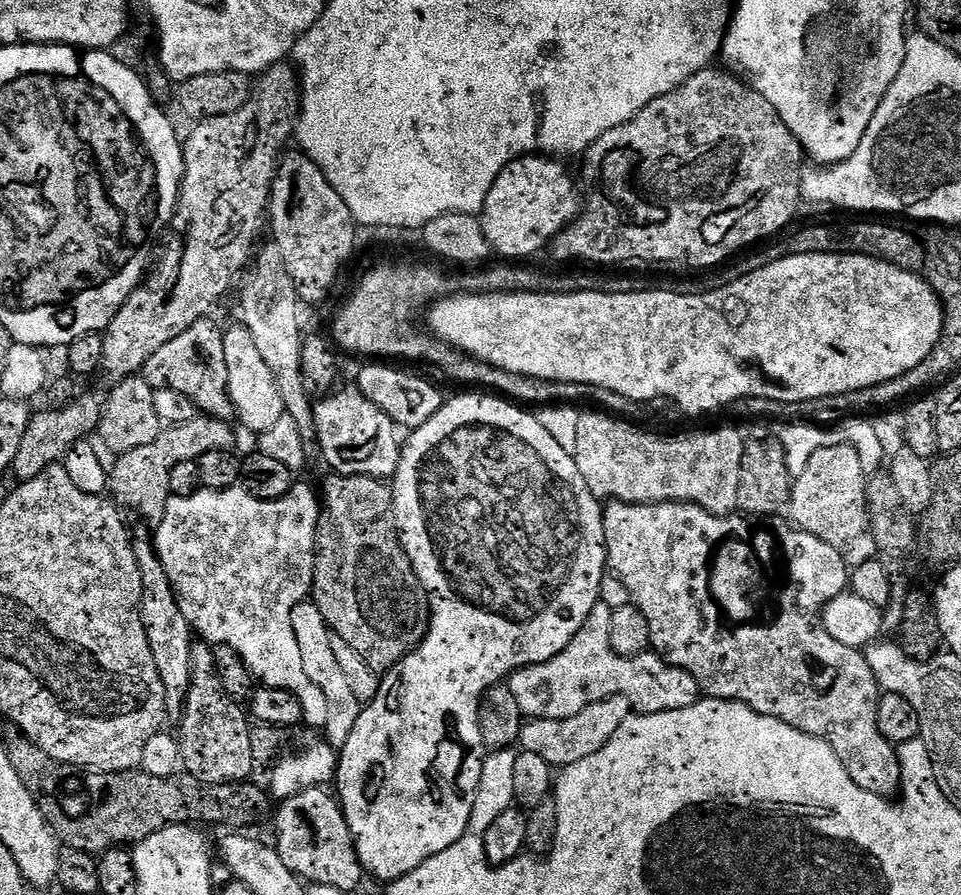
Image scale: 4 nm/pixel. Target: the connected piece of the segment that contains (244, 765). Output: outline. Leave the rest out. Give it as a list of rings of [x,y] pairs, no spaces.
[[[207,643],[192,645],[192,677],[184,702],[184,714],[178,721],[178,743],[182,768],[187,775],[207,784],[238,784],[249,779],[254,769],[254,750],[250,746],[249,717],[237,701],[222,690],[216,673],[212,648]]]

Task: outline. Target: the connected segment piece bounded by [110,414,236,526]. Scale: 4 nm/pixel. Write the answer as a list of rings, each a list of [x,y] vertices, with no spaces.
[[[196,414],[192,420],[182,422],[181,424],[174,424],[168,427],[165,427],[160,433],[158,434],[157,438],[154,440],[154,442],[150,443],[148,446],[140,446],[136,450],[130,450],[129,453],[126,453],[124,455],[117,455],[115,457],[114,462],[116,462],[116,465],[111,465],[110,468],[110,496],[113,501],[121,509],[127,510],[129,513],[137,512],[138,515],[141,516],[143,523],[148,526],[155,526],[157,524],[160,524],[162,522],[162,514],[166,510],[166,506],[168,505],[168,497],[170,495],[169,493],[169,486],[170,486],[170,472],[174,468],[174,466],[178,465],[180,462],[190,462],[191,460],[197,460],[198,458],[202,458],[202,454],[210,454],[210,450],[229,450],[233,447],[232,443],[235,442],[236,436],[234,433],[232,433],[232,427],[233,425],[231,423],[228,423],[225,420],[213,420],[211,416],[206,416],[203,414]]]

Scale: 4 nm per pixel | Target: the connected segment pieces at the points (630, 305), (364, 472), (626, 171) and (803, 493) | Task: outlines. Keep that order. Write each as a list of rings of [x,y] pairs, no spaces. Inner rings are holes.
[[[807,252],[806,254],[798,254],[797,256],[789,254],[780,260],[769,259],[767,263],[768,264],[762,265],[761,268],[754,269],[753,272],[746,273],[745,276],[737,275],[726,286],[722,286],[718,290],[695,292],[694,294],[674,294],[673,292],[663,290],[649,290],[647,292],[605,292],[603,290],[593,290],[590,292],[563,292],[562,294],[554,294],[553,292],[470,292],[465,290],[459,294],[445,295],[443,298],[437,299],[435,303],[427,309],[427,311],[429,310],[429,329],[427,328],[427,331],[431,333],[437,341],[447,344],[449,348],[462,352],[466,356],[472,356],[475,360],[486,362],[495,368],[506,370],[510,374],[518,374],[526,378],[534,378],[535,380],[549,380],[550,382],[582,382],[586,386],[606,386],[606,390],[614,390],[614,394],[622,394],[631,400],[657,400],[665,396],[679,406],[681,413],[683,413],[685,417],[700,416],[703,412],[716,412],[719,408],[727,409],[738,398],[774,398],[776,404],[811,404],[814,400],[821,400],[834,394],[846,394],[847,392],[866,390],[867,388],[878,386],[882,382],[890,382],[894,378],[898,378],[902,374],[914,370],[919,364],[926,362],[926,358],[932,353],[934,346],[938,346],[940,335],[944,329],[944,307],[940,305],[940,299],[936,291],[932,289],[931,284],[929,284],[927,279],[919,272],[902,270],[897,264],[891,264],[878,258],[870,258],[869,256],[844,256],[841,252]]]
[[[342,388],[315,401],[312,409],[316,423],[315,443],[320,444],[324,460],[333,473],[387,481],[396,475],[399,466],[402,440],[396,437],[398,426],[363,396],[359,388]]]
[[[709,66],[709,67],[706,67],[706,68],[704,68],[704,69],[703,69],[703,70],[702,70],[702,71],[700,71],[700,72],[695,72],[695,74],[694,74],[694,75],[692,75],[692,76],[691,76],[691,77],[690,77],[690,78],[689,78],[689,79],[688,79],[688,81],[687,81],[687,82],[685,82],[685,83],[684,83],[684,84],[683,84],[683,85],[682,85],[682,86],[681,86],[681,88],[675,88],[675,90],[674,90],[674,91],[672,91],[672,92],[671,92],[671,93],[670,93],[670,94],[662,94],[662,98],[654,98],[654,102],[650,102],[650,103],[649,103],[649,104],[647,104],[647,106],[645,106],[645,108],[643,108],[643,109],[642,109],[642,111],[640,111],[640,113],[639,113],[639,114],[637,114],[637,116],[635,116],[635,117],[634,117],[634,118],[630,118],[630,122],[626,122],[626,123],[625,123],[625,124],[623,124],[623,125],[622,125],[622,126],[614,126],[614,130],[606,130],[606,134],[602,134],[602,138],[598,138],[598,139],[597,139],[597,140],[595,140],[595,141],[594,141],[594,142],[593,142],[593,144],[592,144],[592,145],[591,145],[591,146],[589,146],[589,148],[588,148],[588,151],[587,151],[587,152],[585,152],[585,153],[583,153],[583,156],[582,156],[582,160],[584,160],[584,165],[582,165],[582,166],[581,166],[581,168],[580,168],[580,176],[579,176],[579,172],[578,172],[578,188],[579,188],[579,191],[580,191],[580,192],[581,192],[581,193],[582,193],[582,207],[581,207],[581,209],[580,209],[580,211],[579,211],[579,213],[578,213],[578,215],[577,215],[577,217],[576,217],[576,219],[575,219],[575,220],[573,220],[573,221],[572,221],[572,223],[571,223],[571,224],[569,224],[569,225],[568,225],[568,227],[567,227],[567,228],[564,228],[564,229],[563,229],[563,230],[562,230],[562,231],[560,231],[560,233],[558,233],[558,234],[557,234],[557,235],[556,235],[556,236],[555,236],[555,238],[553,238],[553,240],[552,240],[552,243],[551,243],[551,245],[550,245],[550,253],[551,253],[551,252],[552,252],[552,256],[553,256],[553,258],[554,258],[554,259],[556,259],[556,260],[585,260],[585,262],[586,262],[586,263],[588,263],[588,264],[585,264],[585,265],[588,265],[588,266],[600,266],[600,265],[596,265],[596,264],[689,264],[689,266],[690,266],[690,267],[692,267],[692,268],[700,268],[700,269],[692,269],[692,270],[712,270],[712,269],[715,269],[715,268],[716,268],[716,267],[717,267],[717,266],[720,266],[720,265],[723,265],[723,264],[720,264],[720,263],[722,263],[722,262],[723,262],[723,260],[724,260],[724,259],[726,259],[726,258],[727,258],[727,256],[732,256],[732,255],[734,255],[734,254],[735,254],[735,252],[740,252],[740,251],[742,251],[742,250],[743,250],[743,248],[744,248],[744,247],[746,247],[746,246],[747,246],[747,244],[756,244],[756,243],[758,243],[758,242],[759,242],[759,240],[764,240],[764,239],[766,239],[766,238],[767,238],[767,236],[772,236],[772,235],[773,235],[773,236],[772,236],[772,237],[775,237],[775,236],[776,236],[776,235],[777,235],[777,234],[780,234],[780,233],[776,233],[776,234],[775,234],[775,232],[780,232],[780,231],[782,231],[782,230],[783,230],[783,228],[784,228],[784,227],[786,227],[786,226],[787,226],[787,224],[788,224],[788,223],[790,223],[790,222],[791,222],[791,220],[792,220],[792,219],[794,219],[794,218],[795,218],[795,216],[796,216],[796,211],[798,211],[798,210],[799,210],[799,208],[800,208],[800,204],[801,204],[801,205],[802,205],[802,189],[803,189],[803,187],[804,187],[804,173],[805,173],[805,171],[806,171],[806,165],[804,165],[804,160],[805,160],[805,161],[806,161],[806,153],[805,153],[805,150],[804,150],[804,147],[802,147],[802,145],[801,145],[801,144],[800,144],[800,143],[799,143],[799,142],[798,142],[798,138],[794,138],[794,134],[793,134],[793,133],[792,133],[792,132],[791,132],[791,130],[790,130],[790,129],[789,129],[789,128],[788,128],[788,127],[787,127],[787,126],[786,126],[786,122],[782,122],[782,118],[781,118],[781,117],[780,117],[780,115],[779,115],[779,114],[778,114],[778,110],[774,110],[774,106],[770,106],[770,102],[766,102],[766,98],[762,98],[762,94],[758,94],[758,90],[754,90],[754,89],[753,89],[753,88],[752,88],[752,85],[751,85],[751,84],[749,84],[749,83],[747,83],[747,82],[745,82],[745,81],[744,81],[744,80],[743,80],[743,79],[741,79],[741,77],[740,77],[740,76],[739,76],[739,75],[736,75],[736,74],[733,74],[733,73],[732,73],[732,72],[731,72],[731,71],[728,71],[728,70],[723,70],[723,71],[724,71],[724,72],[719,72],[719,70],[718,70],[718,69],[716,69],[716,66]]]
[[[846,442],[818,450],[806,470],[795,477],[786,512],[795,527],[806,534],[814,534],[814,538],[822,538],[822,542],[830,542],[835,548],[848,550],[863,536],[865,539],[869,531],[868,489],[866,465],[858,450]]]

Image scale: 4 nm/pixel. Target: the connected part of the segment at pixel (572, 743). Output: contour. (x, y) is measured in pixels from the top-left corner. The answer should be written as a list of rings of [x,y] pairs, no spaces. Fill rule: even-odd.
[[[611,696],[602,702],[594,702],[590,706],[586,706],[586,710],[578,710],[578,714],[574,714],[570,718],[529,719],[520,730],[518,744],[523,751],[538,754],[553,769],[559,770],[574,762],[582,762],[582,758],[590,758],[590,754],[598,754],[598,750],[602,750],[602,746],[606,746],[606,742],[610,742],[610,738],[614,738],[614,730],[618,730],[618,726],[622,726],[622,722],[626,722],[626,718],[633,715],[633,712],[631,702],[624,696]]]

